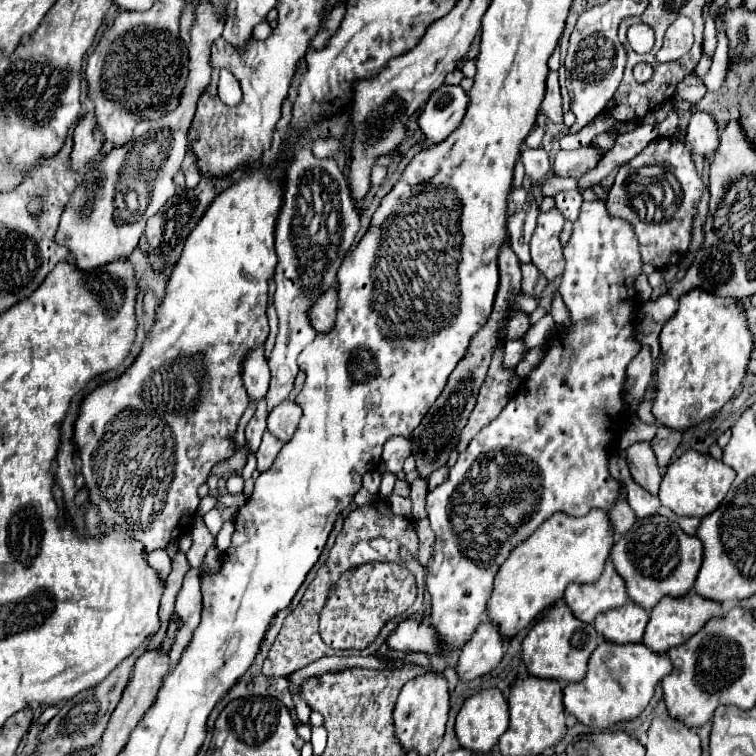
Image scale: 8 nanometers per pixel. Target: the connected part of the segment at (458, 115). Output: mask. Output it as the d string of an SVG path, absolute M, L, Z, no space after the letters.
M440 86L428 98L428 102L420 108L418 126L434 144L454 132L468 108L468 94L460 86Z

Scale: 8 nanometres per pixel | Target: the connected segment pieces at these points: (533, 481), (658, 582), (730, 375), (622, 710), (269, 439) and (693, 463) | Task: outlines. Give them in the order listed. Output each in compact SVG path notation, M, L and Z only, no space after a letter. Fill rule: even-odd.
M594 200L594 202L582 202L582 210L580 210L580 218L574 222L574 232L570 242L564 248L564 258L566 258L566 270L564 270L564 278L560 282L560 294L564 298L566 308L570 310L572 316L572 328L564 334L558 332L550 338L548 342L548 352L544 354L540 366L522 382L522 388L526 390L526 394L516 394L508 406L502 410L502 414L490 422L486 428L482 428L478 432L478 436L470 442L470 446L458 456L458 462L454 464L454 468L450 470L450 476L444 484L440 484L438 488L434 488L428 498L426 498L426 510L430 514L430 524L432 530L436 534L436 542L434 542L434 556L428 562L428 576L426 576L426 588L428 592L432 592L432 614L430 614L430 622L438 634L440 640L440 652L448 652L448 650L456 650L462 648L474 634L474 630L480 626L480 622L484 620L484 612L486 612L486 602L490 598L492 592L492 582L494 576L498 572L498 568L502 566L502 562L508 558L510 550L514 550L520 542L524 542L544 520L548 520L552 514L556 512L564 512L570 516L586 516L590 510L600 508L604 512L610 512L616 504L618 492L620 492L620 482L616 482L610 472L608 472L608 442L612 438L616 438L622 430L622 410L624 410L624 402L622 402L622 388L626 382L626 366L628 362L638 354L638 350L642 348L640 342L634 338L634 324L636 324L636 292L634 292L634 280L640 276L640 268L642 268L642 260L638 254L638 240L634 236L634 230L628 222L620 220L620 218L612 218L608 214L608 210L604 208L602 200ZM488 476L496 476L496 482L500 480L500 488L496 490L496 494L486 494L488 490L478 490L480 484L484 484L484 488L488 488Z
M654 514L636 520L634 526L614 542L610 560L624 578L630 600L644 610L652 610L664 596L678 598L690 592L702 564L702 552L702 542L696 536L684 534L670 518Z
M696 288L684 294L678 304L676 314L660 334L660 366L656 368L652 412L662 426L682 432L710 418L732 398L746 376L754 344L742 306L736 300Z
M602 642L590 656L590 668L588 674L582 682L576 684L566 684L564 686L564 708L568 714L576 716L578 722L592 726L592 728L610 728L618 722L628 722L640 716L640 712L648 706L648 702L654 696L656 684L672 672L672 662L666 654L654 654L650 648L646 648L642 642L638 644L612 644L612 642Z
M268 430L264 432L260 450L256 452L256 458L258 458L258 470L260 470L260 472L266 472L266 470L274 464L274 460L276 460L276 456L278 456L278 452L282 450L282 446L284 446L284 444L282 444L278 438L274 438Z
M686 450L674 464L668 466L660 484L660 502L670 508L676 516L698 516L704 518L714 512L724 500L730 484L734 482L734 470L722 460L714 460L710 454L700 454L696 450Z

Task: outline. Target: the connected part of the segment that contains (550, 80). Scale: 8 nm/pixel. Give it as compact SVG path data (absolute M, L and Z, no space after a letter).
M550 70L546 78L546 98L542 102L542 112L556 124L562 124L562 98L560 98L560 84L558 72Z

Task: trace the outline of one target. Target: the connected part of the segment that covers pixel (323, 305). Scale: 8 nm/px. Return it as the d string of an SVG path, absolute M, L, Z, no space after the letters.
M334 284L310 308L310 324L314 324L316 334L328 334L334 328L336 308L338 308L338 294L336 294L336 284Z

